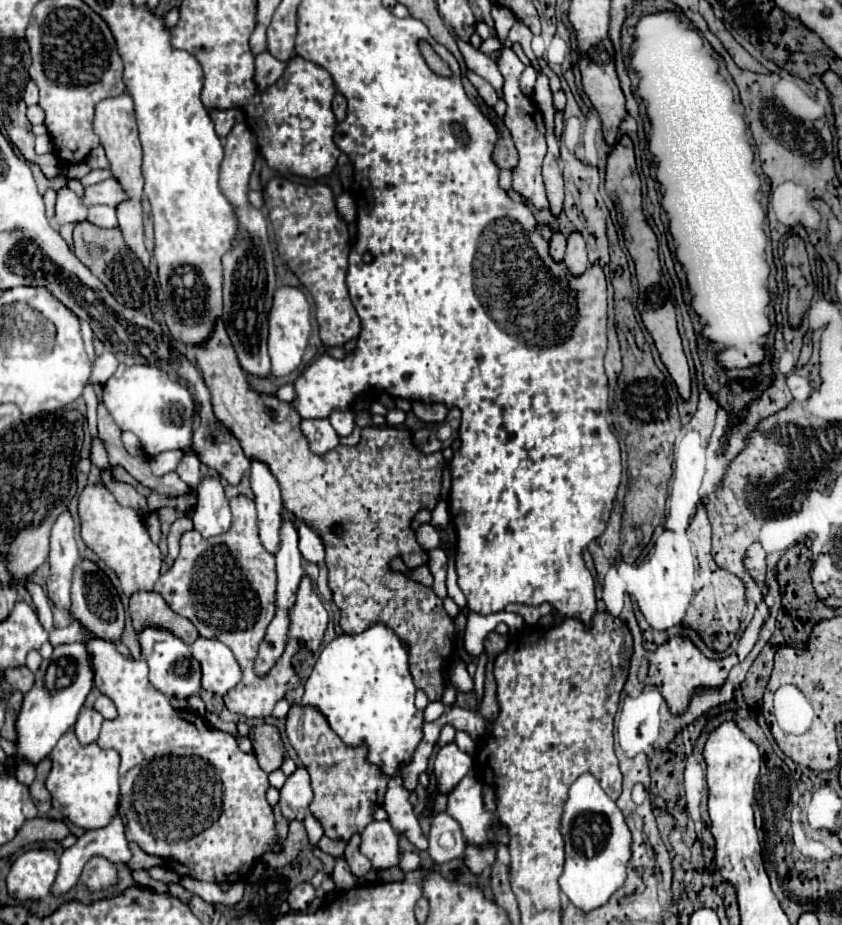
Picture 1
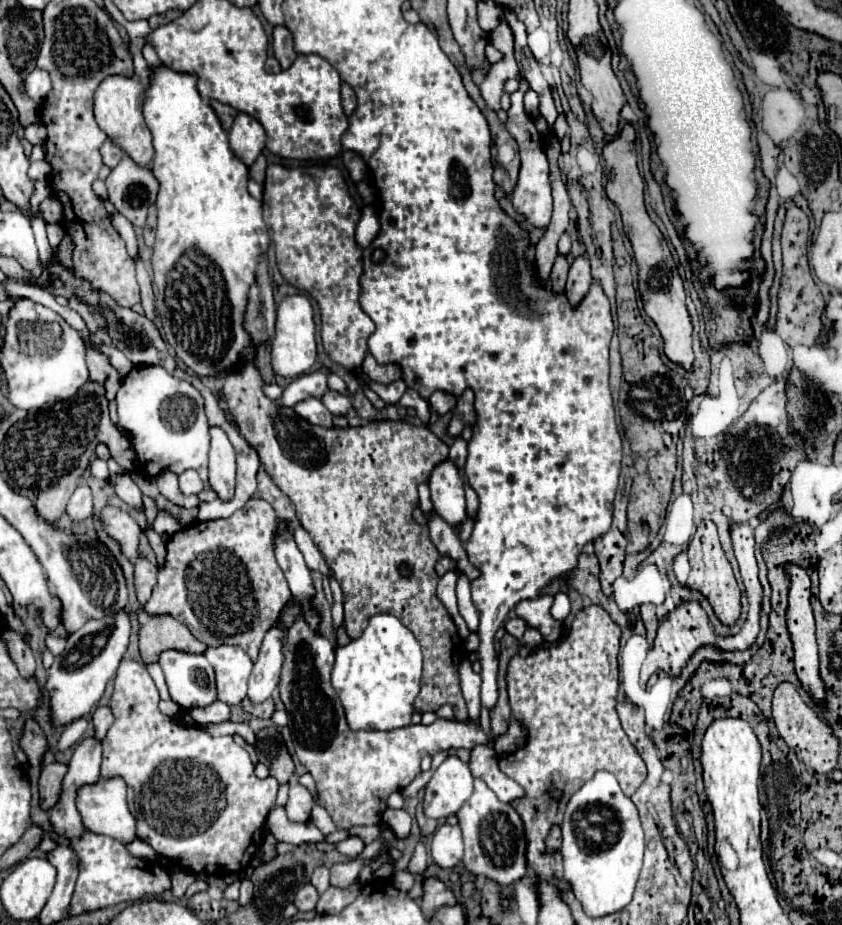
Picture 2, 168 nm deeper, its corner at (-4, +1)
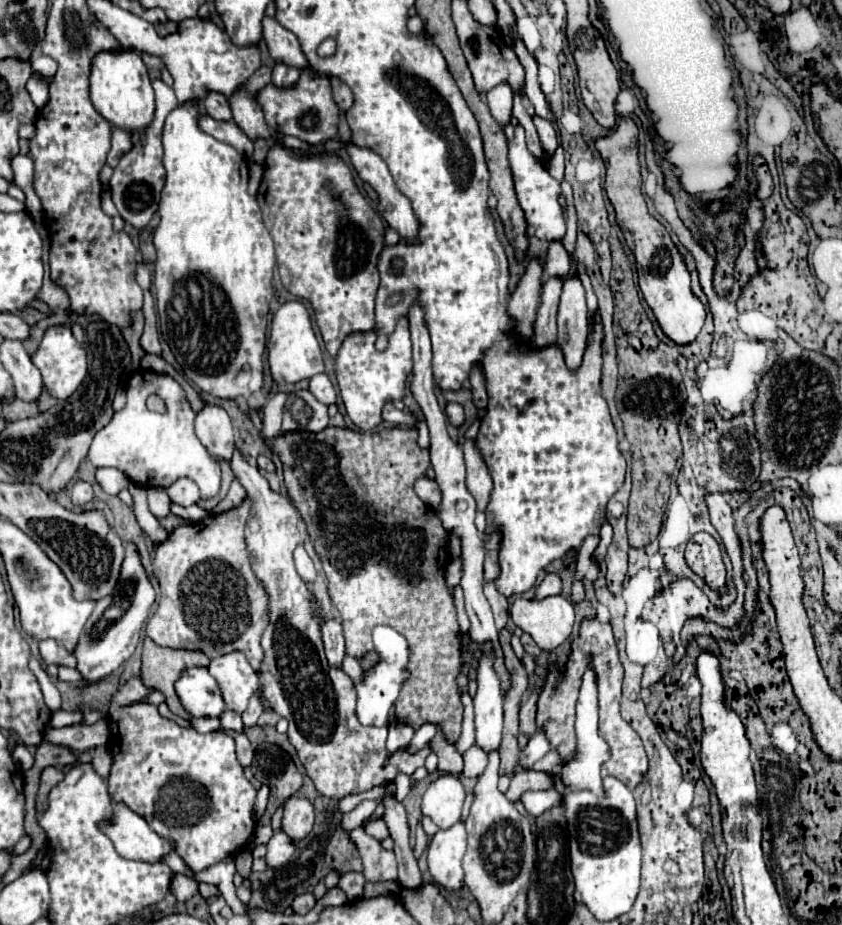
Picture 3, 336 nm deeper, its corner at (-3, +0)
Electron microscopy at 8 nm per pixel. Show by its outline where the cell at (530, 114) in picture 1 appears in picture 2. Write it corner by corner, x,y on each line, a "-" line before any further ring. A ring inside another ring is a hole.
520,80
520,90
514,92
512,98
512,108
508,110
508,122
506,122
506,130
510,132
510,136
518,142
518,150
520,150
520,178
518,184
512,192
512,204
516,208
516,212
520,212
532,226
536,228
546,228
552,216
552,188
550,188
550,166
544,154
544,138
542,134
536,130
532,118
526,114
522,98
524,92
528,90
528,84
524,80

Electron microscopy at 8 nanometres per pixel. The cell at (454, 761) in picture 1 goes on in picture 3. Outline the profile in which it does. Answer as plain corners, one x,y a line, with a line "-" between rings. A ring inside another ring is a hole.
439,775
423,795
421,811
439,829
449,829
461,817
465,803
465,787
453,775

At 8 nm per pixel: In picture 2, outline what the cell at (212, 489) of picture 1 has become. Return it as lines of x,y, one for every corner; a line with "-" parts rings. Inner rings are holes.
210,426
210,484
218,498
234,496
234,448
226,436
226,432
218,426

